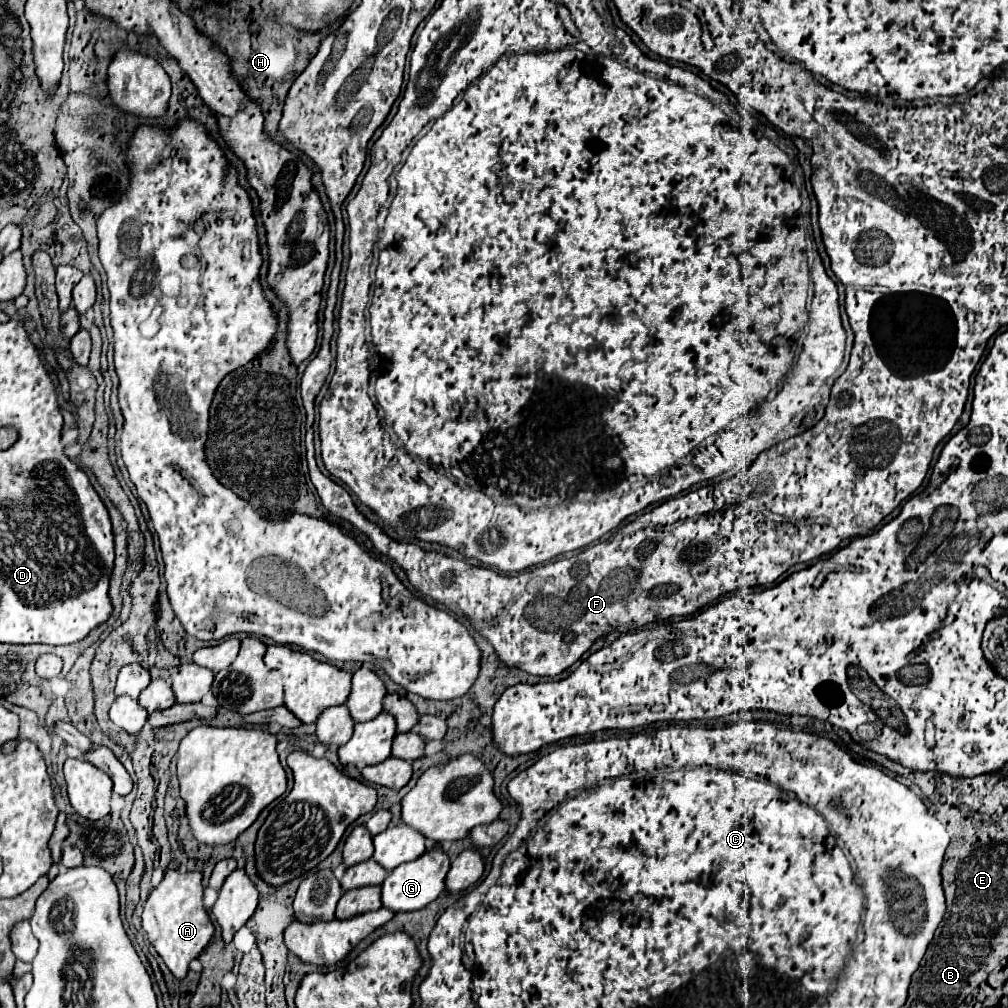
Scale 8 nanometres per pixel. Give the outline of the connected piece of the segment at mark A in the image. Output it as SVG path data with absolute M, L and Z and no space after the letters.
M165 871L163 881L149 893L141 915L149 943L155 947L163 963L177 979L183 979L187 975L191 959L199 957L199 953L205 949L205 945L213 935L213 925L201 903L203 899L201 879L203 877L197 871L191 873Z

